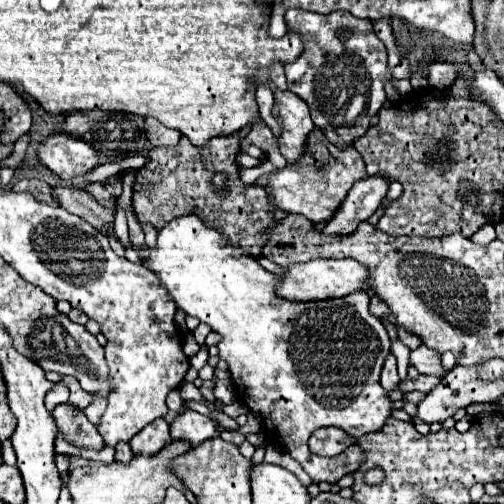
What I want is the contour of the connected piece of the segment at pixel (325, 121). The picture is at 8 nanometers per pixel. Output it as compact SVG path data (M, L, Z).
M289 9L285 23L289 33L297 33L305 45L295 61L285 63L287 89L309 105L313 123L331 143L337 147L351 145L367 131L371 117L375 117L387 101L385 83L391 79L391 73L387 69L385 45L373 33L371 21L345 11L319 15Z

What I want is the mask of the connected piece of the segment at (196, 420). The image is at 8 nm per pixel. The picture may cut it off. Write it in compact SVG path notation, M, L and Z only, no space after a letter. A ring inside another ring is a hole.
M187 409L185 413L177 415L171 423L171 437L175 441L189 441L191 445L199 445L205 439L217 435L217 423L197 411Z

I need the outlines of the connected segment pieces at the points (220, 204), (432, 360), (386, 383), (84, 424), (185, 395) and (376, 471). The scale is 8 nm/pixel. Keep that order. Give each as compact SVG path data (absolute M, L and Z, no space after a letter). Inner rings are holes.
M249 127L231 133L231 135L217 135L207 145L195 147L187 137L181 137L179 145L175 147L155 147L147 157L147 165L137 171L135 185L133 185L133 209L139 223L151 223L155 229L161 229L169 221L189 215L189 209L201 209L203 221L221 223L221 227L229 227L229 239L241 247L263 245L263 231L275 225L271 215L273 205L269 203L267 191L259 185L243 185L237 175L237 161L235 155L239 153L239 139L249 133ZM215 171L227 171L229 179L223 187L229 187L227 193L219 193L217 187L211 183ZM151 173L151 175L149 175ZM149 177L157 183L149 183Z
M419 345L417 349L413 349L411 355L409 355L409 361L411 361L411 365L413 365L420 374L439 375L439 377L445 375L445 371L443 371L443 367L441 367L439 355L433 353L431 349L427 349L425 345Z
M389 353L385 359L385 365L381 369L381 387L383 389L393 389L399 385L399 375L397 375L397 365L395 365L395 357Z
M57 405L51 411L51 417L55 419L57 429L63 433L63 437L77 447L87 447L101 451L105 449L105 441L101 441L101 435L93 423L87 421L87 417L81 411L71 411L69 405Z
M183 381L181 386L179 387L179 393L184 401L193 400L206 405L209 403L205 399L203 399L201 391L189 381Z
M371 467L371 469L367 469L363 473L363 477L365 477L365 483L367 485L379 485L385 479L385 473L383 473L381 467Z

